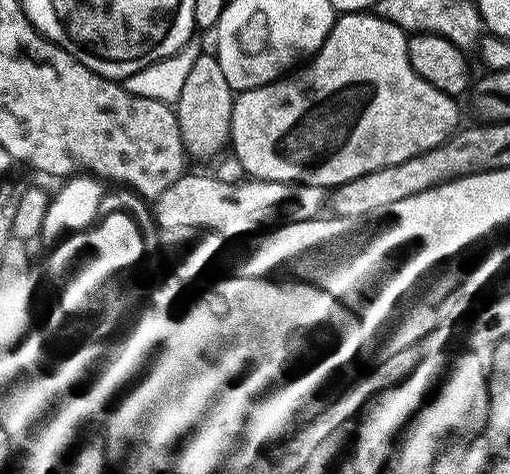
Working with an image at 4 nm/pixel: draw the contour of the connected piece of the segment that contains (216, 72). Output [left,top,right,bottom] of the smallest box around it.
[176,53,235,160]

